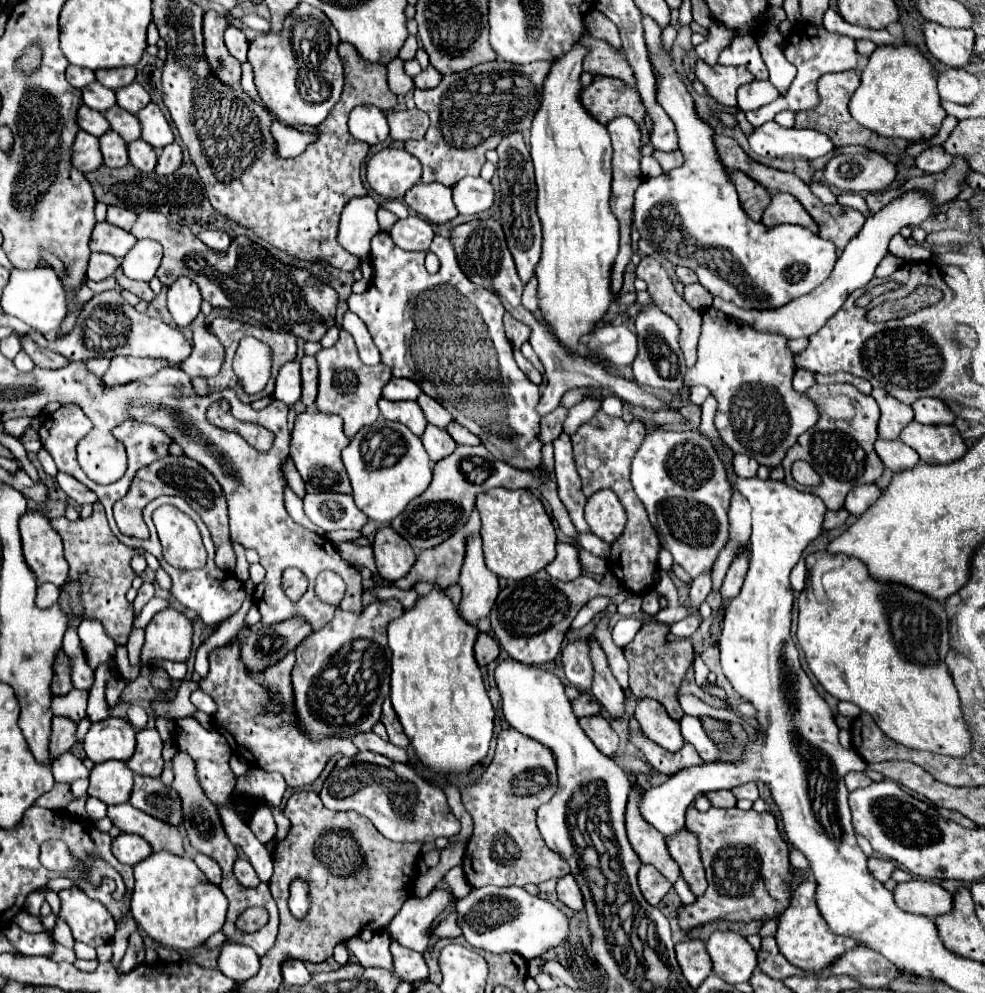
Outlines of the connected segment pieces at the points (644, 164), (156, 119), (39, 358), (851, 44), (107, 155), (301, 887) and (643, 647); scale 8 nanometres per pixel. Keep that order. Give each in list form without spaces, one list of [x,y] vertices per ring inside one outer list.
[[[643,156],[641,158],[641,170],[643,170],[645,176],[659,176],[663,172],[659,162],[653,156]]]
[[[147,104],[139,114],[137,114],[139,122],[141,122],[141,128],[143,128],[143,134],[141,138],[151,144],[155,150],[161,150],[165,148],[167,144],[173,142],[173,132],[171,132],[171,126],[169,122],[165,120],[163,112],[159,110],[157,104]]]
[[[23,338],[21,344],[23,344],[23,350],[31,356],[33,364],[39,366],[39,368],[63,368],[63,366],[69,364],[69,362],[67,362],[63,356],[59,356],[57,352],[41,350],[41,348],[39,348],[33,340],[29,340],[29,338]]]
[[[799,22],[795,26],[795,30],[787,36],[787,40],[783,42],[783,54],[785,58],[797,66],[797,76],[791,82],[789,90],[785,94],[781,94],[777,100],[773,100],[771,104],[765,104],[763,108],[757,108],[755,112],[747,112],[747,120],[759,128],[761,124],[773,120],[773,116],[777,112],[783,110],[791,110],[791,112],[801,112],[801,110],[813,110],[819,104],[819,94],[817,94],[817,80],[827,74],[827,72],[845,72],[845,70],[855,70],[857,62],[859,62],[859,52],[855,48],[855,40],[849,36],[841,36],[841,34],[833,34],[829,30],[825,30],[823,26],[815,26],[815,24],[807,24],[807,22]]]
[[[113,130],[105,132],[99,138],[99,142],[101,142],[101,152],[103,152],[105,166],[121,168],[121,166],[125,166],[129,162],[129,158],[127,158],[127,144],[123,142],[123,138],[117,132],[113,132]]]
[[[295,878],[289,886],[289,910],[295,918],[303,918],[309,912],[309,884],[303,878]]]
[[[643,624],[637,636],[623,648],[625,658],[629,662],[629,688],[637,698],[655,698],[659,700],[671,718],[681,720],[683,710],[677,700],[679,686],[687,674],[687,668],[693,664],[693,644],[689,638],[667,640],[669,626],[667,624]]]

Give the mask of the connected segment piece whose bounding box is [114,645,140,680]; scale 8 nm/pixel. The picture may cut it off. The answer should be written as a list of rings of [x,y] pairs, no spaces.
[[[125,645],[117,646],[114,657],[118,671],[123,676],[123,678],[135,680],[139,676],[140,668],[132,668],[128,658],[128,651]]]

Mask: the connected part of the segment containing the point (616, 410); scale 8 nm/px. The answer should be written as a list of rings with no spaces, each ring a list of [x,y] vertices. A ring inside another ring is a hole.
[[[614,395],[605,398],[601,408],[609,416],[620,417],[622,415],[622,402]]]

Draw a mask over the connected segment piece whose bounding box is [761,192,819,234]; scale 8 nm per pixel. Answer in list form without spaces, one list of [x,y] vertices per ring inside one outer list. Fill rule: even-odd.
[[[777,192],[771,196],[771,204],[769,208],[763,212],[761,222],[765,226],[777,226],[777,224],[799,224],[809,228],[813,234],[819,232],[815,220],[807,214],[807,210],[799,204],[797,198],[793,198],[791,194],[783,194]]]

